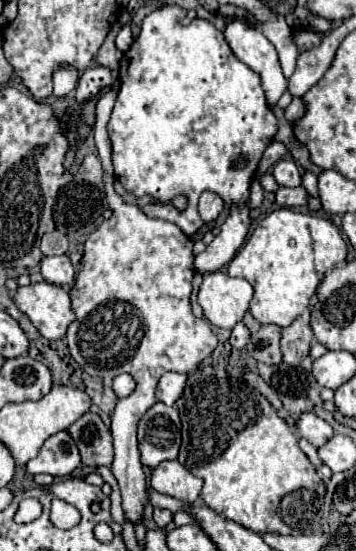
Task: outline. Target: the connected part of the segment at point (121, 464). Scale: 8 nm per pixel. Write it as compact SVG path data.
M114 74L114 82L112 82L110 90L108 90L106 94L102 94L102 98L100 98L98 104L96 104L96 126L94 126L94 142L96 142L96 148L98 148L98 156L100 156L100 160L102 160L102 166L104 166L104 170L106 170L106 200L108 200L108 208L112 210L112 216L110 216L108 220L104 220L104 222L86 238L84 256L82 256L82 262L80 262L80 266L78 266L78 272L76 272L76 282L74 282L72 290L70 290L72 310L74 310L74 314L76 314L76 320L68 326L66 340L68 340L68 348L70 348L72 358L82 366L84 372L90 374L90 368L96 368L96 366L114 366L114 368L118 368L120 372L128 372L128 374L138 382L138 384L136 384L136 390L134 390L128 398L122 398L122 402L116 404L116 408L114 408L114 412L112 412L112 428L110 428L110 430L112 430L112 438L114 438L114 462L112 462L110 470L112 470L112 474L116 476L118 486L120 486L120 492L122 492L124 516L126 516L126 520L130 520L130 522L136 524L136 522L140 522L140 518L142 518L144 502L146 502L144 472L142 472L140 452L138 452L138 440L136 440L138 422L140 422L142 414L144 414L146 410L150 410L150 406L154 406L154 402L156 402L156 398L154 398L154 388L156 388L156 384L158 384L158 378L160 378L164 372L170 372L170 370L172 370L172 372L180 372L180 374L186 374L186 372L190 372L190 370L196 370L196 366L198 366L204 358L208 358L208 356L214 352L214 348L216 348L216 336L212 334L208 322L202 320L202 318L196 318L196 316L192 314L192 310L190 310L190 290L192 290L192 278L194 278L194 252L192 252L194 242L192 242L176 224L170 224L170 222L158 220L158 218L148 218L138 206L124 202L122 196L116 194L116 190L114 190L114 170L112 170L112 158L110 158L110 152L112 152L112 150L110 150L110 138L108 138L108 134L106 134L106 124L108 124L108 118L110 118L110 114L112 114L112 108L114 108L116 96L118 96L118 88L120 88L118 76Z

